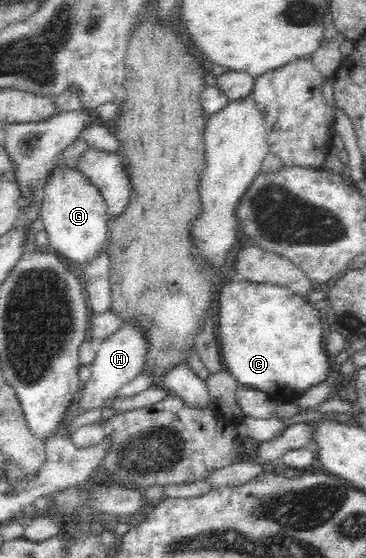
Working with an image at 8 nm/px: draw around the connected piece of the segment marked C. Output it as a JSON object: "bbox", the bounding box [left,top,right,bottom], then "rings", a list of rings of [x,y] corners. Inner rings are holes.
{"bbox":[218,280,337,401],"rings":[[[246,280],[230,282],[219,294],[218,313],[218,342],[224,356],[224,364],[239,384],[253,386],[276,399],[288,401],[322,382],[327,382],[331,373],[337,371],[337,361],[325,350],[321,314],[318,309],[312,307],[307,297],[296,296],[284,286],[258,284]]]}

